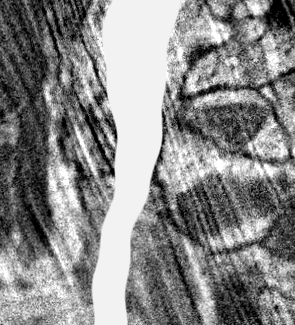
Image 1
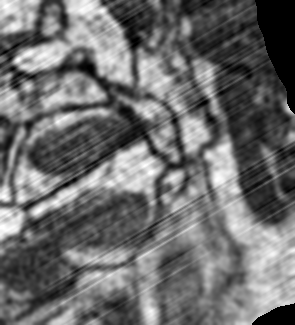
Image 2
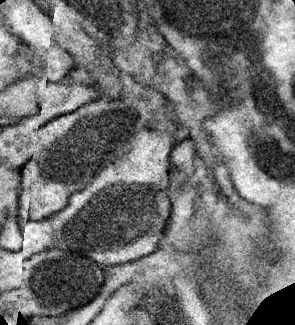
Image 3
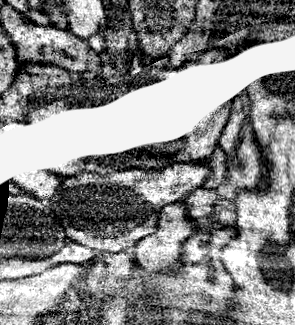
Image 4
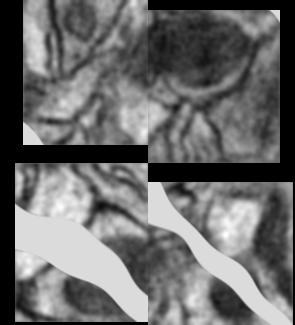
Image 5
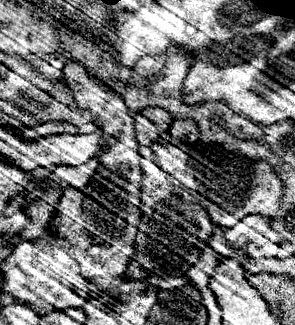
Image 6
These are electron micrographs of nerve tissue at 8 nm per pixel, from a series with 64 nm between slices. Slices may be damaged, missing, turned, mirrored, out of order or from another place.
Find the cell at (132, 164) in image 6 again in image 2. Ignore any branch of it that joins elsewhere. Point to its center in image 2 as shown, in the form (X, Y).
(58, 148)

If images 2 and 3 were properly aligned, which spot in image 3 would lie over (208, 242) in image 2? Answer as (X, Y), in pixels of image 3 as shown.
(227, 211)

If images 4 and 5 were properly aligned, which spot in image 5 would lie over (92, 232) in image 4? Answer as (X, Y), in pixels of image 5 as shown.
(179, 75)

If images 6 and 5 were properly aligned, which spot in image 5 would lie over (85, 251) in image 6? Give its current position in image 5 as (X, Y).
(58, 277)

